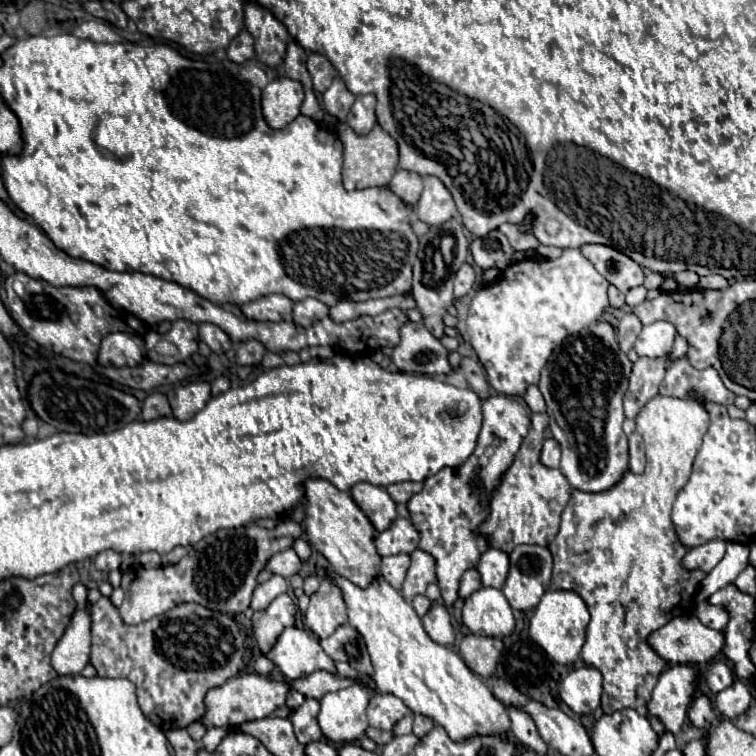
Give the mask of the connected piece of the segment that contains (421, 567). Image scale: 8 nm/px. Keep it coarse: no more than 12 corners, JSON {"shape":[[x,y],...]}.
{"shape":[[409,553],[401,593],[407,601],[435,583],[433,557]]}

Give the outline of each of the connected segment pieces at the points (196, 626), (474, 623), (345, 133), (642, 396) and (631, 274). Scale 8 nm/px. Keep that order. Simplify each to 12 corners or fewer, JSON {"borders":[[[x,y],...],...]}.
{"borders":[[[181,603],[125,625],[91,605],[91,665],[163,731],[245,667],[231,615]],[[495,587],[465,599],[463,625],[477,635],[507,637],[513,611]],[[347,123],[347,189],[387,185],[397,171],[395,139],[375,125],[357,135]],[[639,357],[629,375],[625,415],[659,393],[665,357]],[[599,243],[581,253],[619,291],[643,285],[643,269]]]}

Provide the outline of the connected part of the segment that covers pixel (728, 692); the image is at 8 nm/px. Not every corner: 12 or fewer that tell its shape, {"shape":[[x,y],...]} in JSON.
{"shape":[[741,681],[717,693],[715,709],[737,719],[755,699]]}

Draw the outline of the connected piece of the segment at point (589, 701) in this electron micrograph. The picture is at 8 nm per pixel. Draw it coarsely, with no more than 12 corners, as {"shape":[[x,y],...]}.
{"shape":[[595,667],[573,669],[559,685],[561,699],[579,715],[601,701]]}

